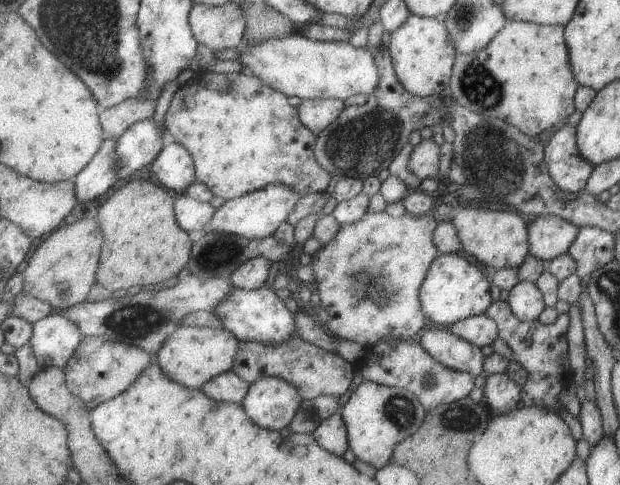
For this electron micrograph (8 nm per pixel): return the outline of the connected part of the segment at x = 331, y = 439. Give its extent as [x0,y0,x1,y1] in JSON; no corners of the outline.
[313,412,351,457]

